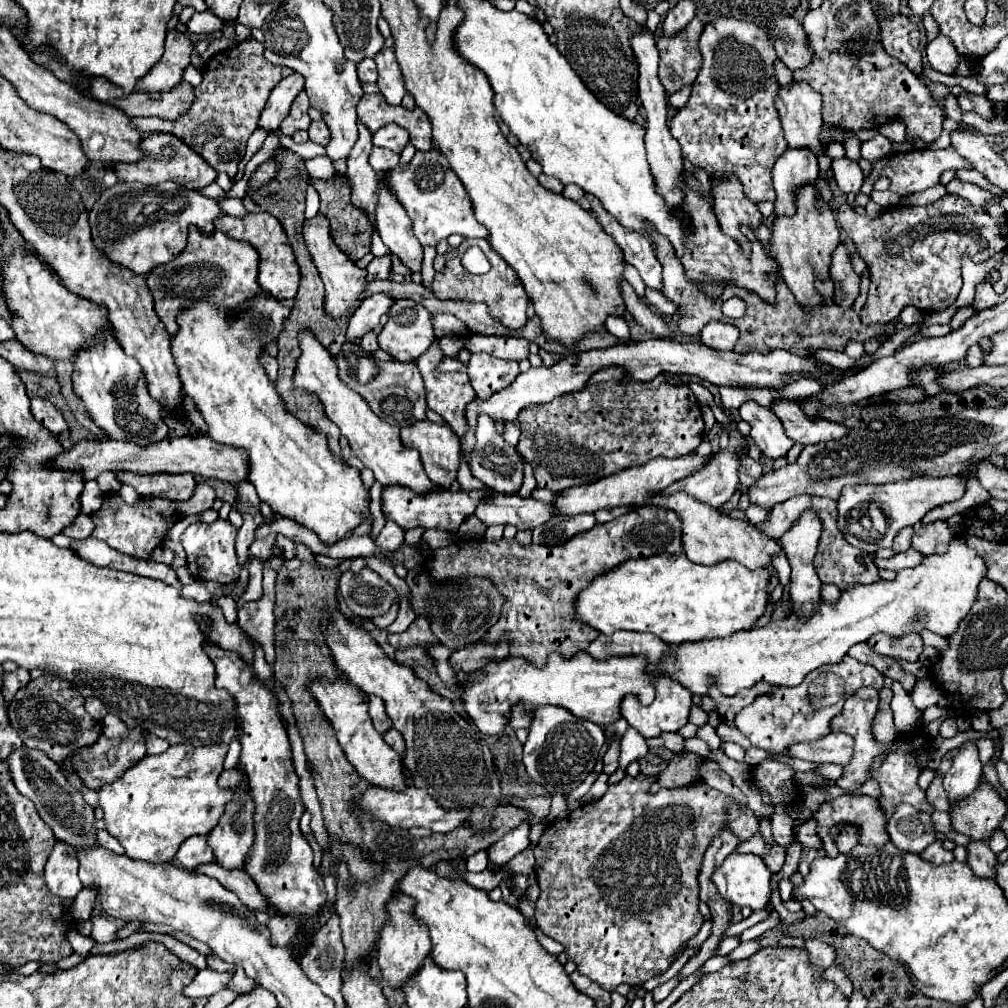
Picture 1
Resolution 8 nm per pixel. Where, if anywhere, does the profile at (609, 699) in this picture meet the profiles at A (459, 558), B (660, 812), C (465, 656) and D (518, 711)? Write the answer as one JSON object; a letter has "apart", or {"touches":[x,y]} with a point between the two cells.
{"A":{"touches":[547,658]},"B":"apart","C":{"touches":[495,660]},"D":{"touches":[510,711]}}

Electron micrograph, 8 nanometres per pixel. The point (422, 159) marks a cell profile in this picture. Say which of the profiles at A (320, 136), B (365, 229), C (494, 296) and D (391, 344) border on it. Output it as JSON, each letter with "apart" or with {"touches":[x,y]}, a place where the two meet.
{"A":"apart","B":"apart","C":{"touches":[475,237]},"D":"apart"}

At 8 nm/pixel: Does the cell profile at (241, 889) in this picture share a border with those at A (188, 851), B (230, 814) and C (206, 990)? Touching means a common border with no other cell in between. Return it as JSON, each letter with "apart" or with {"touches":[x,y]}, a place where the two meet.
{"A":{"touches":[204,863]},"B":{"touches":[227,868]},"C":"apart"}

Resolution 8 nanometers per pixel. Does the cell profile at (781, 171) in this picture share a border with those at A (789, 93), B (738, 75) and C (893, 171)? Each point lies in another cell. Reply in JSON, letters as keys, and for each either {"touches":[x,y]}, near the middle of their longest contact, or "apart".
{"A":{"touches":[805,148]},"B":{"touches":[771,177]},"C":"apart"}

